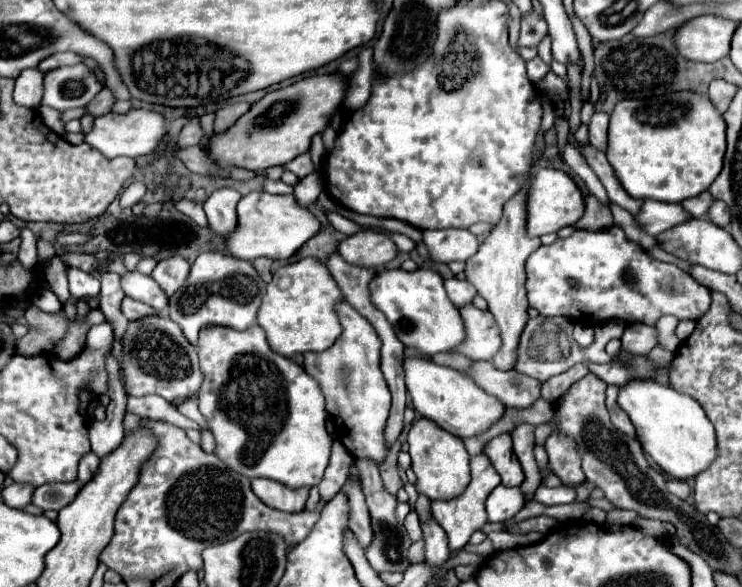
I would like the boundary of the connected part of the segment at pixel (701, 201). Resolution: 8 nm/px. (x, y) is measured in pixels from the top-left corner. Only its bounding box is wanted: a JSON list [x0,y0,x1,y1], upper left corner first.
[681,191,713,217]

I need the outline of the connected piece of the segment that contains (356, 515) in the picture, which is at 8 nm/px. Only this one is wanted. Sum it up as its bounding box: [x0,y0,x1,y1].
[341,481,373,549]

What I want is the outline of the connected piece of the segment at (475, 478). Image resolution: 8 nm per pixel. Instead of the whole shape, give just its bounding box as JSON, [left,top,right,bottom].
[431,455,501,551]

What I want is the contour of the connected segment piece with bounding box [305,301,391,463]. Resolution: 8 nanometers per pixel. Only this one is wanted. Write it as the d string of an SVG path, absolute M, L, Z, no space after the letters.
M347 301L335 305L343 333L333 343L331 349L321 353L305 353L305 371L315 377L327 401L327 411L331 413L339 439L353 457L365 457L381 463L389 449L383 439L383 429L389 417L391 393L379 369L379 349L381 341L369 321L359 315Z

